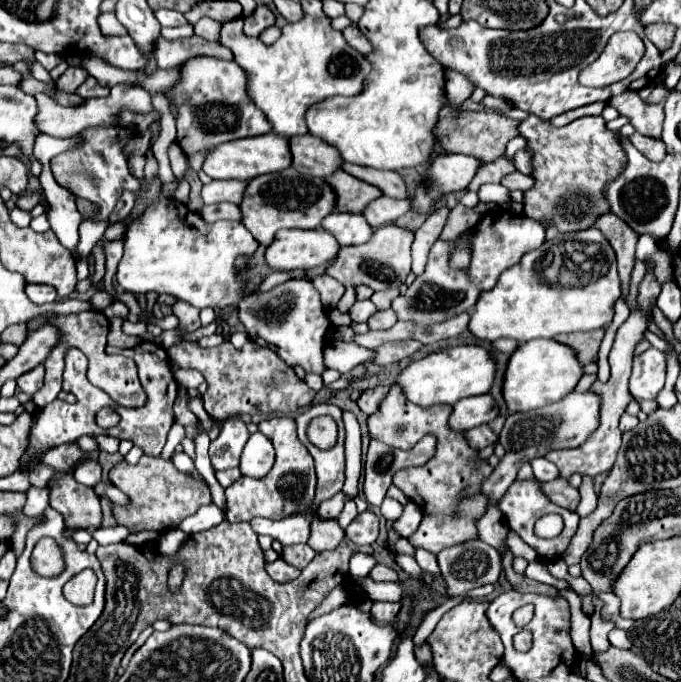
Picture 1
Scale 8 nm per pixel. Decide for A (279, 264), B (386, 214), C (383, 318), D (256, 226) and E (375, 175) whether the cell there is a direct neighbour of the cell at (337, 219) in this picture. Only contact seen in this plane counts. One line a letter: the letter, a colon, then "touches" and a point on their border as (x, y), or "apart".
A: touches (331, 234)
B: touches (368, 222)
C: apart
D: touches (326, 216)
E: apart

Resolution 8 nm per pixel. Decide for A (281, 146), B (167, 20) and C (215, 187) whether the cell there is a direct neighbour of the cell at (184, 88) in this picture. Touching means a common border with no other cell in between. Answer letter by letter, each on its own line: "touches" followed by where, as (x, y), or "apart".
A: touches (240, 138)
B: apart
C: apart

